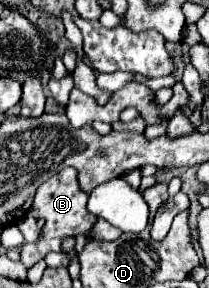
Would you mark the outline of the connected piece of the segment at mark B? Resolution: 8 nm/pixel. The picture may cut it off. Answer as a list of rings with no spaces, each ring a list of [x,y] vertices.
[[[64,168],[62,172],[58,172],[56,176],[52,176],[48,182],[44,182],[38,190],[36,190],[36,198],[32,204],[30,214],[36,218],[44,218],[46,224],[42,226],[40,232],[40,240],[32,242],[32,244],[22,244],[20,250],[20,262],[26,268],[32,268],[38,260],[42,260],[48,252],[62,252],[62,242],[66,238],[76,238],[80,234],[88,234],[92,230],[92,226],[96,224],[98,216],[92,216],[86,208],[88,202],[88,194],[82,192],[78,178],[76,178],[76,170],[74,168]]]

